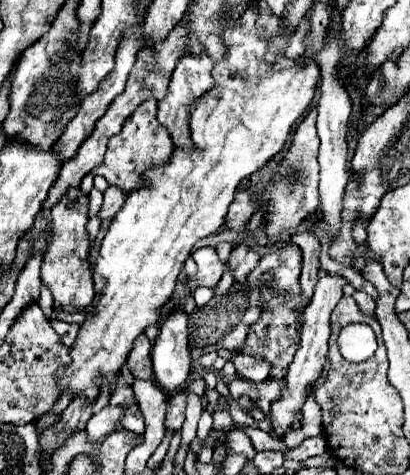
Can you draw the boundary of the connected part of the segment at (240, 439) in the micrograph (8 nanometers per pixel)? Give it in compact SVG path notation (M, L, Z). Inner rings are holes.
M231 429L227 433L227 453L235 455L235 453L243 453L247 459L255 457L255 447L251 445L251 439L245 435L243 429Z

